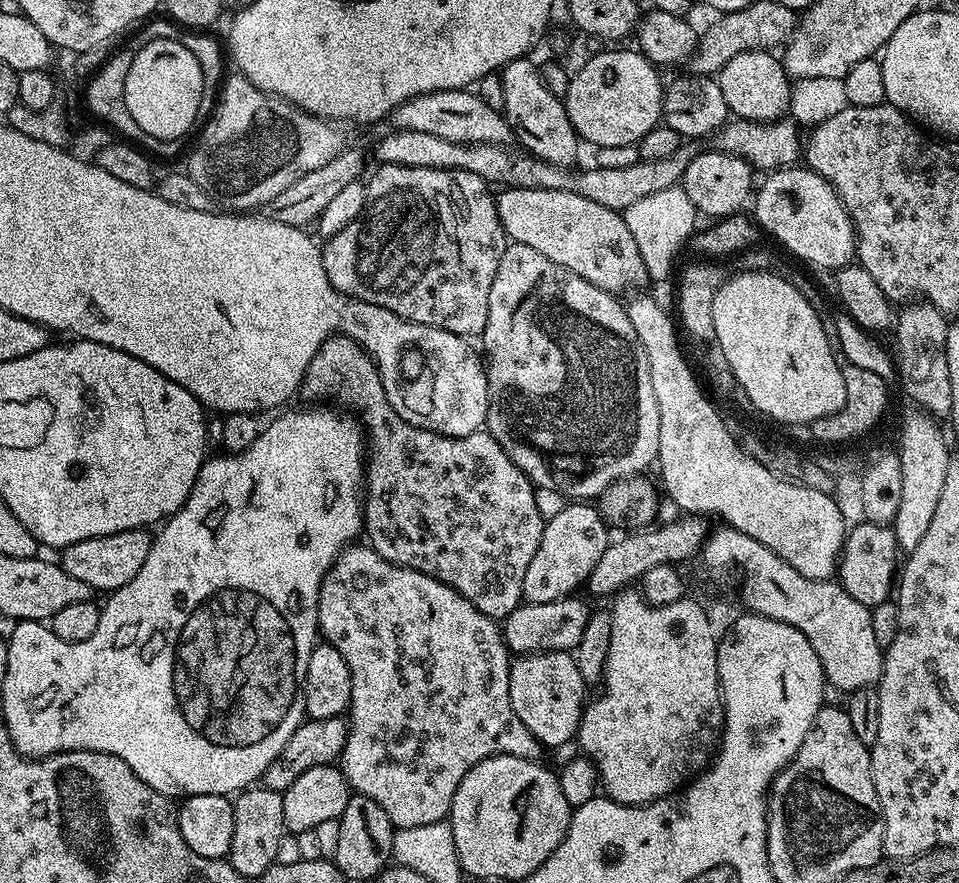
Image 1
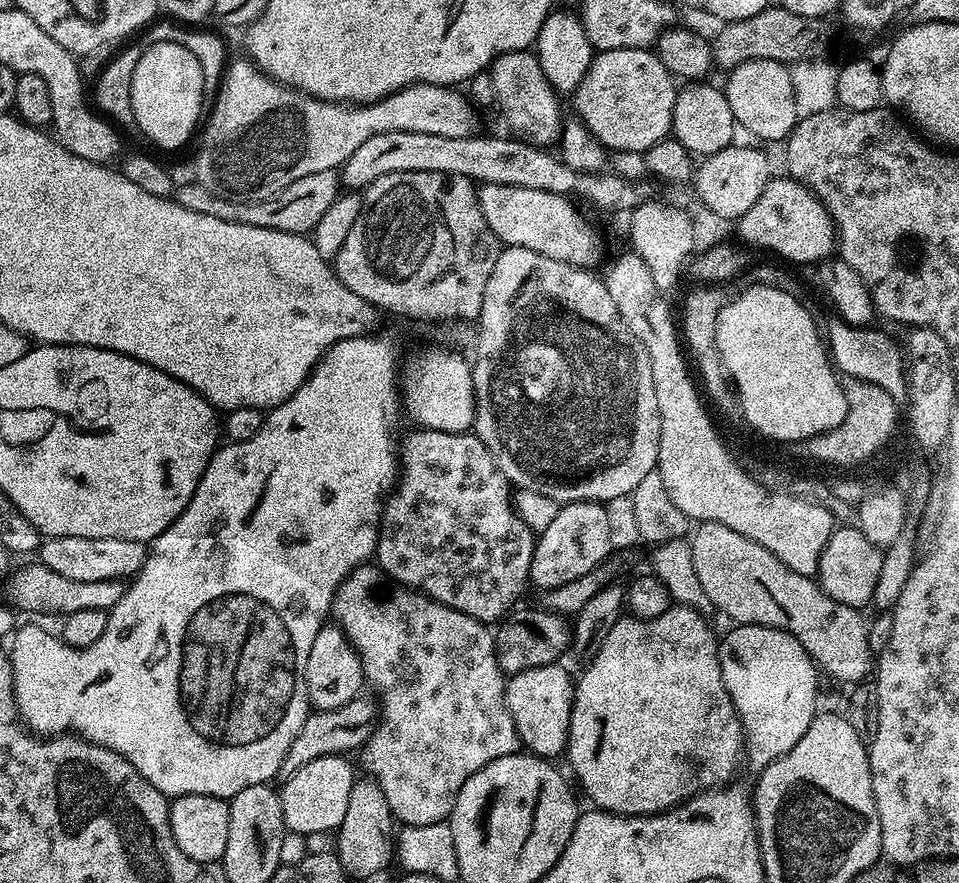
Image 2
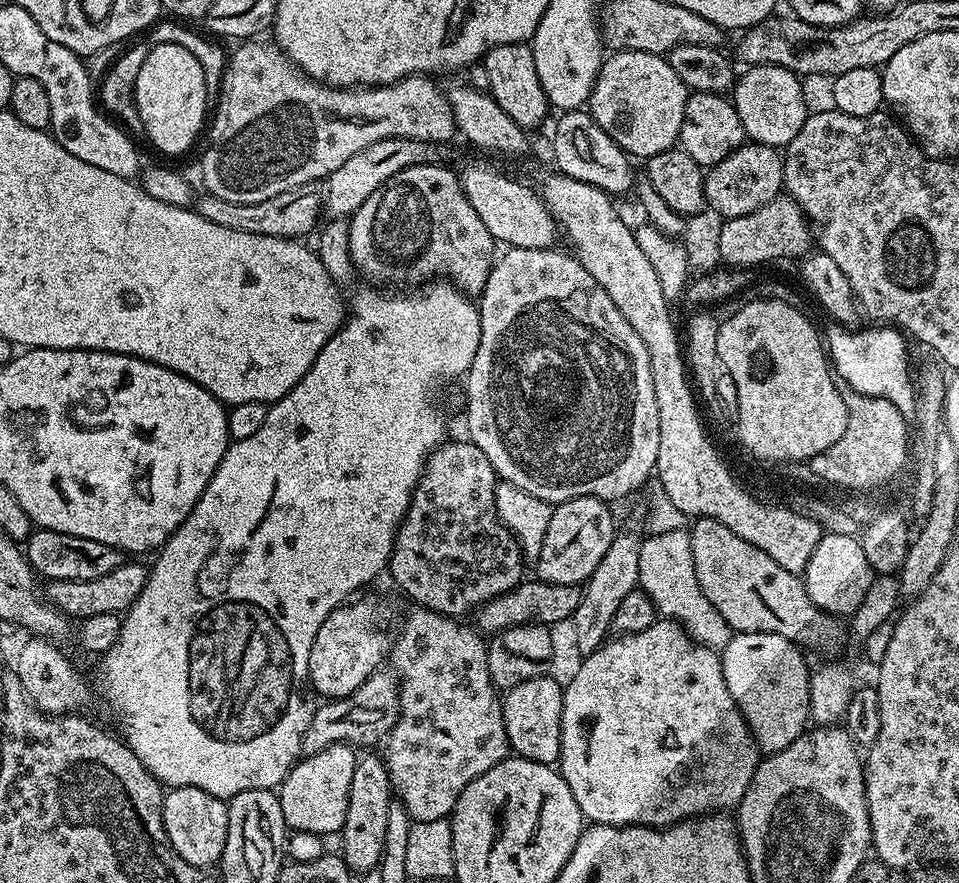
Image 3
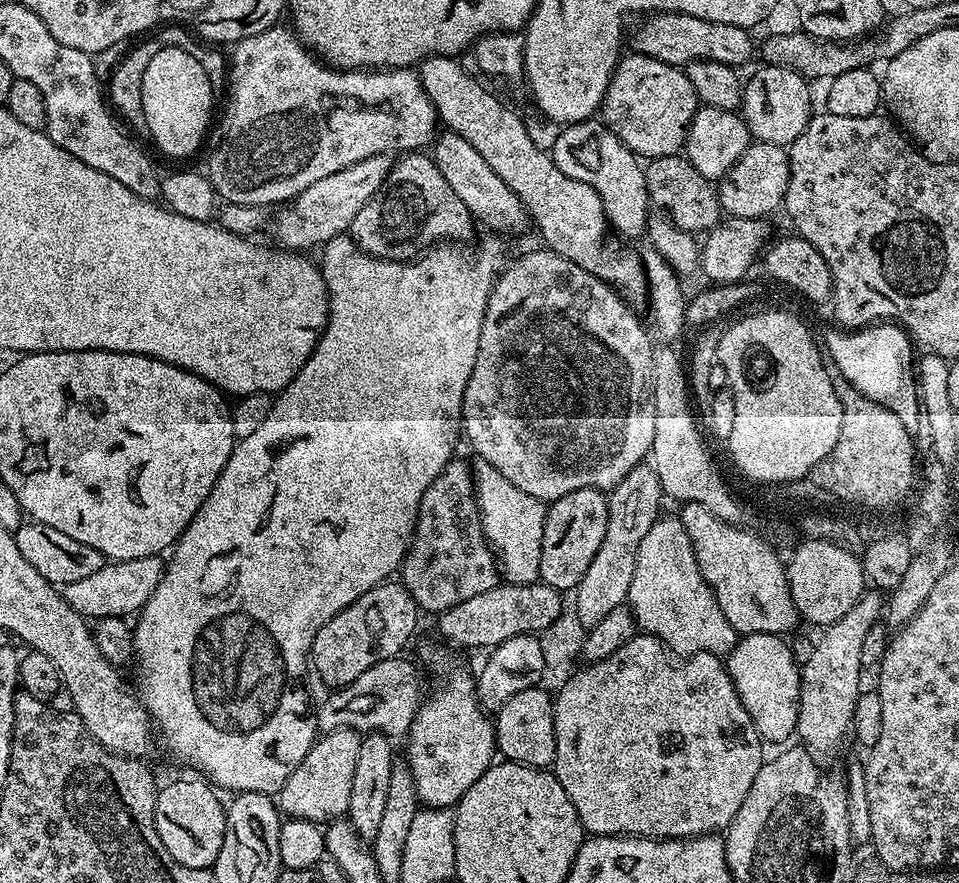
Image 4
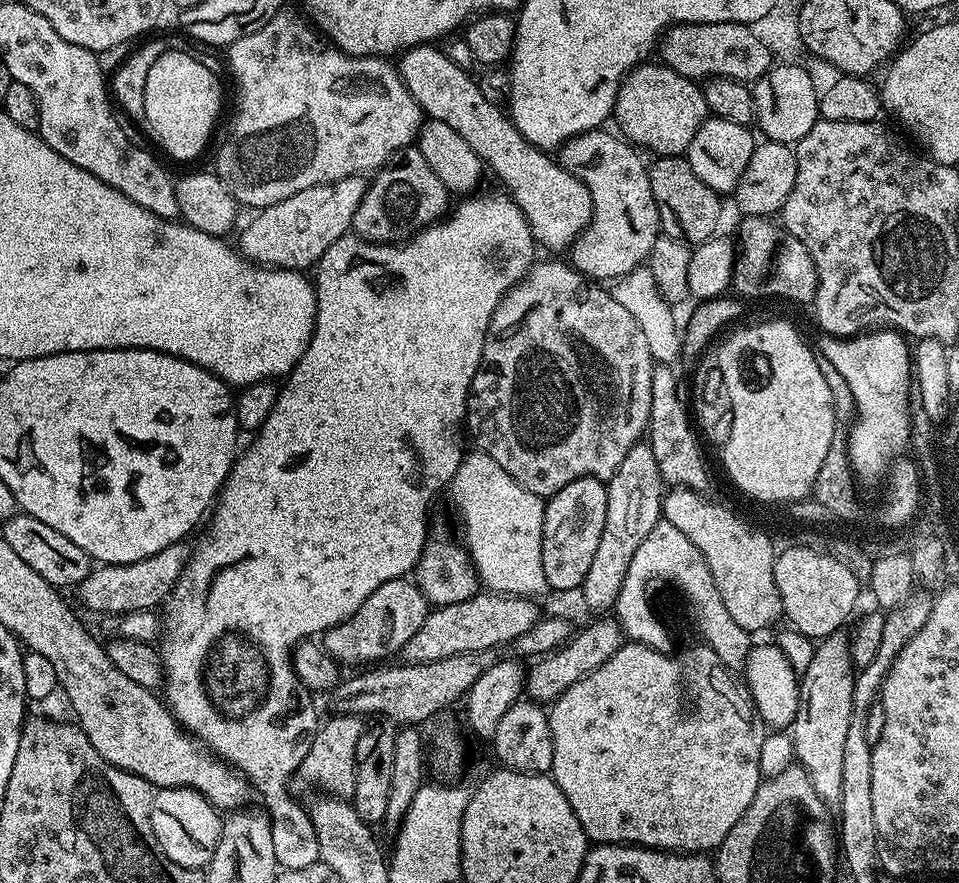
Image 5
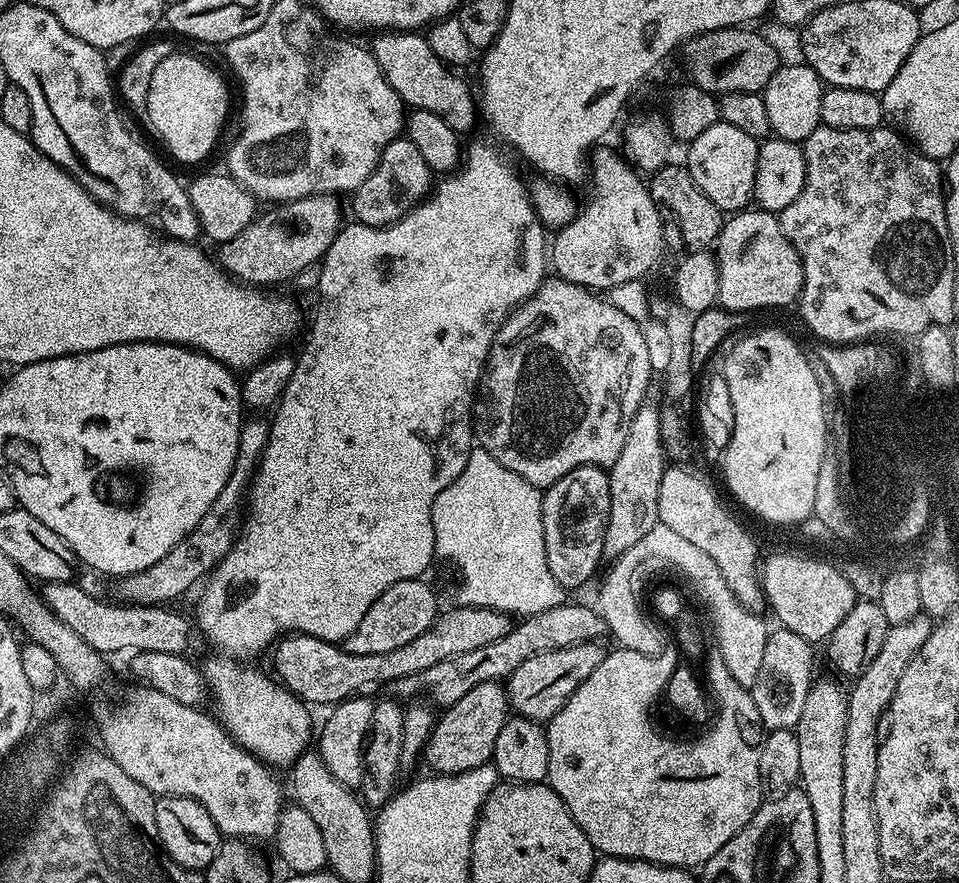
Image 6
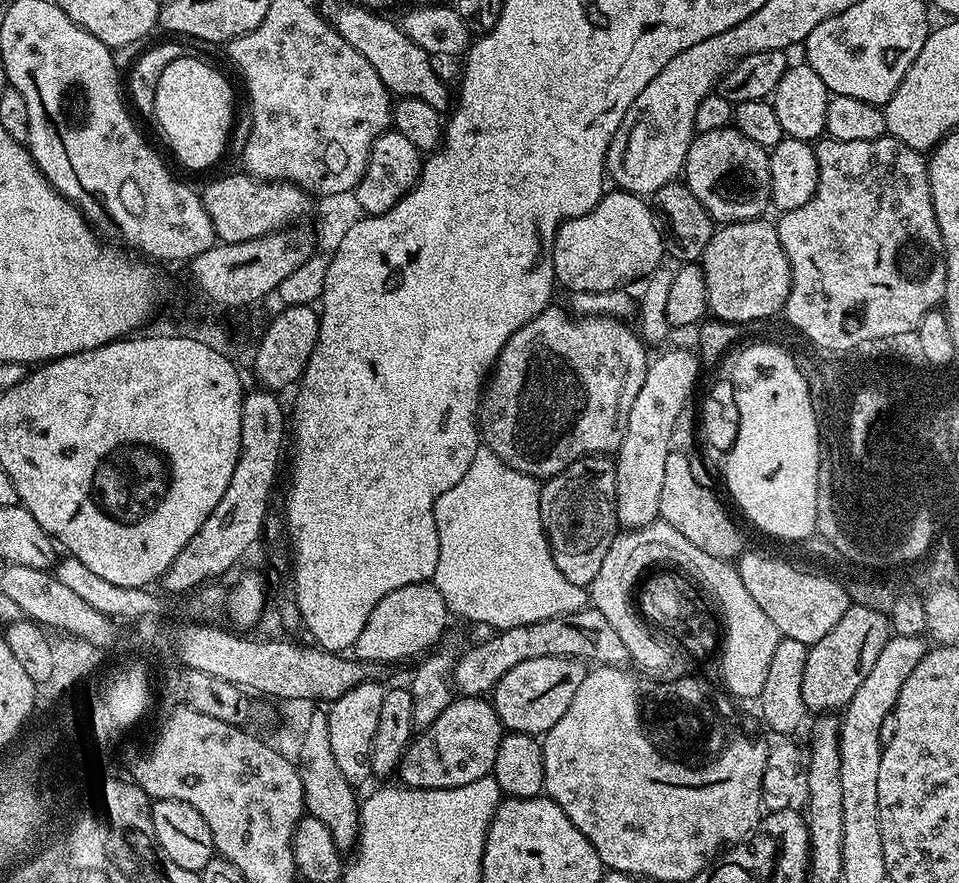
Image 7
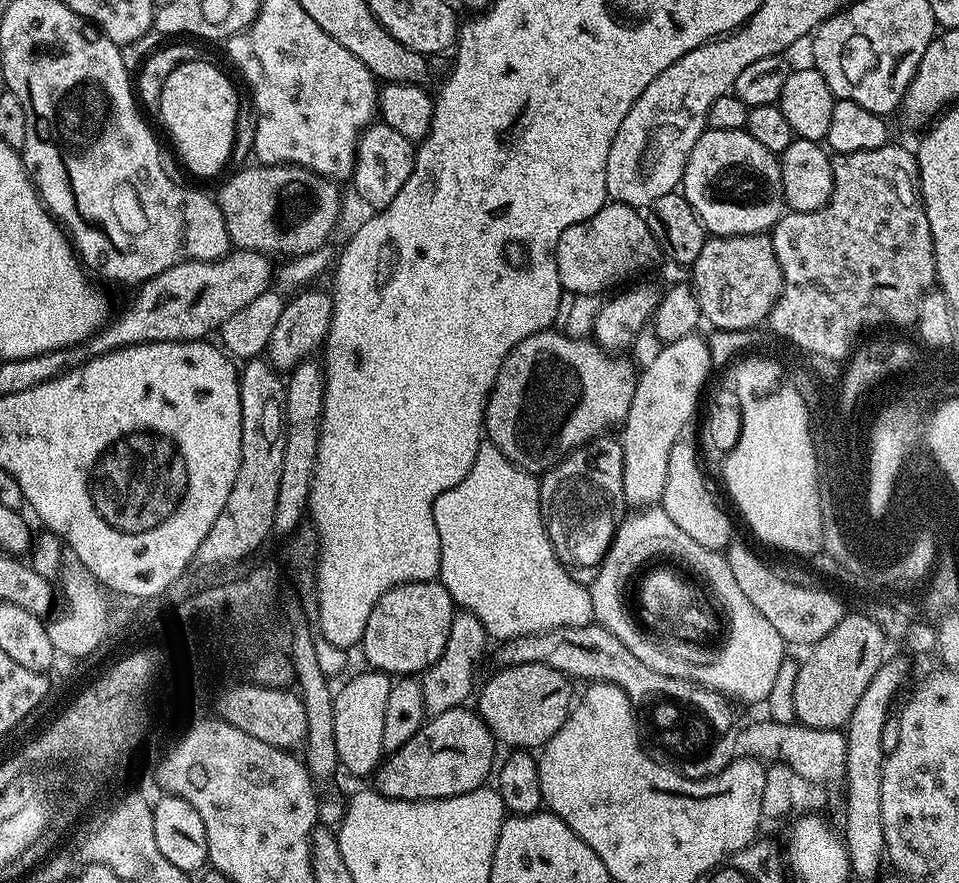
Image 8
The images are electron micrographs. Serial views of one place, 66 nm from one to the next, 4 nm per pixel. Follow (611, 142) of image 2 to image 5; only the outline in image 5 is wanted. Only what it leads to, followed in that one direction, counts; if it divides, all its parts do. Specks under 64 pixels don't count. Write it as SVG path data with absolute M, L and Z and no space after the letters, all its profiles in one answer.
M652 63L633 68L620 84L614 124L616 120L624 140L641 149L649 148L656 156L684 156L690 142L694 142L694 134L710 116L703 87L689 76L665 68L663 63Z

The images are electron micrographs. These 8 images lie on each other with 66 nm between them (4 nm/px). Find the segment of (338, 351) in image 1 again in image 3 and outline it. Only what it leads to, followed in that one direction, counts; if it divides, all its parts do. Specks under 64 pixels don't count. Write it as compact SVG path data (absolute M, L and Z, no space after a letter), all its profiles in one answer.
M467 439L451 440L432 451L424 464L424 473L412 489L404 520L396 531L387 571L392 572L393 582L410 599L416 600L412 602L419 607L428 608L431 612L441 612L444 616L464 618L467 612L468 615L475 613L481 604L506 594L521 583L525 575L525 561L519 544L496 514L498 477L486 454L482 454L482 450L478 450L478 446Z

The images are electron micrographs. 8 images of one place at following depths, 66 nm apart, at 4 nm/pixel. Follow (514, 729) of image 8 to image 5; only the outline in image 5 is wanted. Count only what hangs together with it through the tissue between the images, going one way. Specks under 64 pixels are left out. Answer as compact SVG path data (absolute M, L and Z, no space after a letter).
M602 616L595 620L598 621L591 621L585 625L582 632L577 631L562 647L537 659L533 663L535 665L527 669L525 691L529 699L540 704L551 703L574 682L581 680L587 673L593 672L598 666L602 666L602 663L608 662L619 650L621 644L625 643L626 637L615 618Z

